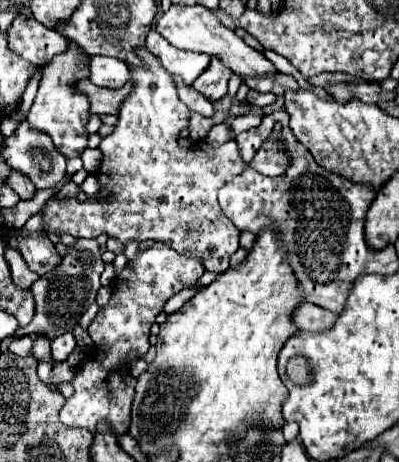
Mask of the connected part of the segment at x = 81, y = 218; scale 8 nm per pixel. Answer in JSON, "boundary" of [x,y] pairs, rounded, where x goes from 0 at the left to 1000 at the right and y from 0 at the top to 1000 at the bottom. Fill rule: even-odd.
{"boundary":[[[363,100],[343,104],[343,121],[358,143],[323,147],[333,195],[298,229],[283,286],[248,312],[258,351],[243,368],[253,411],[228,429],[238,459],[203,459],[193,429],[123,433],[108,450],[113,494],[188,515],[243,515],[263,502],[303,524],[429,524],[439,541],[509,563],[514,584],[554,593],[599,537],[599,498],[549,455],[544,411],[609,372],[614,355],[589,303],[539,325],[514,307],[471,318],[444,312],[449,286],[474,273],[479,238],[449,216],[434,169]]]}

